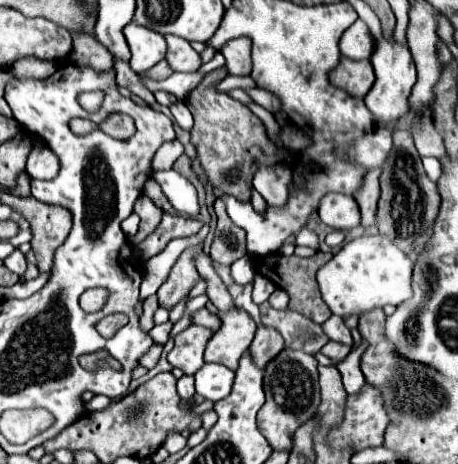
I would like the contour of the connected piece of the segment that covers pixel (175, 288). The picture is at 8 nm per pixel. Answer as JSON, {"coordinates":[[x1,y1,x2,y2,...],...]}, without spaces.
{"coordinates":[[196,244,196,246,190,246,186,248,176,264,172,266,166,282,158,288,158,300,160,300,160,306,166,306,166,308,174,308,176,302,180,302,182,298,188,296,190,288,196,284,198,280,198,272,196,272,196,266,194,266,194,260,196,260,196,254,200,254,200,250,204,248,204,244]]}

